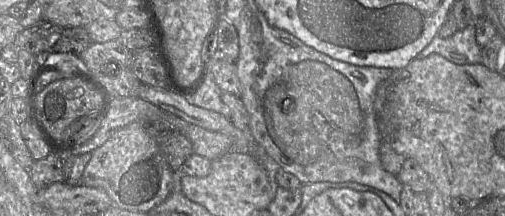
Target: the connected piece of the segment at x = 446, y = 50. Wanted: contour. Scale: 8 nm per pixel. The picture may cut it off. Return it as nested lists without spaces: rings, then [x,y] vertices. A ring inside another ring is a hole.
[[[473,24],[457,30],[447,38],[436,35],[416,59],[423,59],[431,54],[439,54],[456,65],[481,63],[481,47],[477,44]]]

